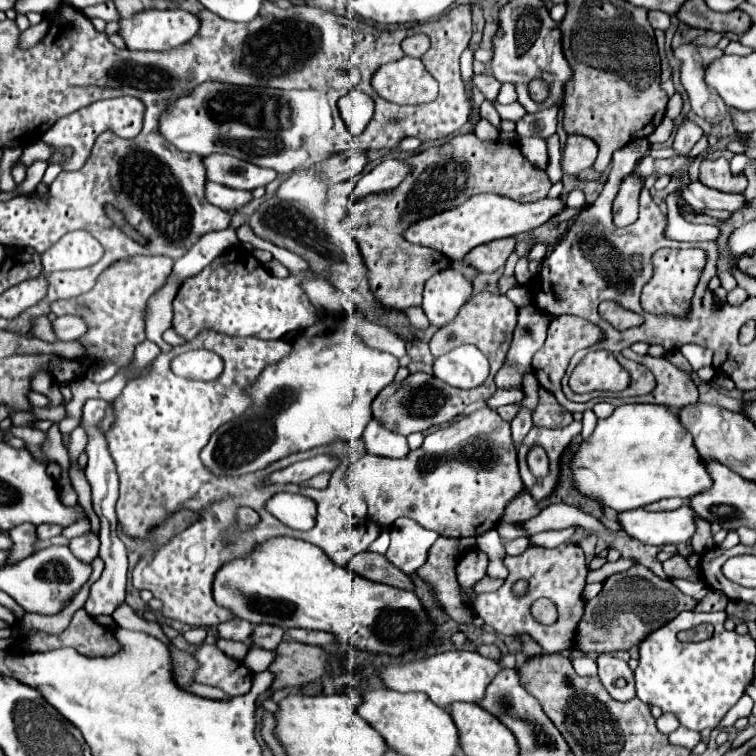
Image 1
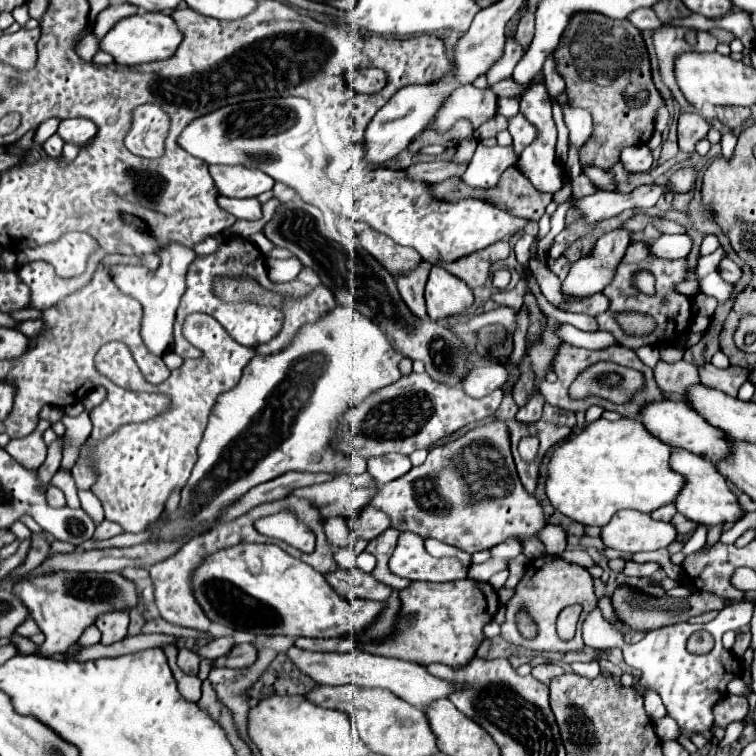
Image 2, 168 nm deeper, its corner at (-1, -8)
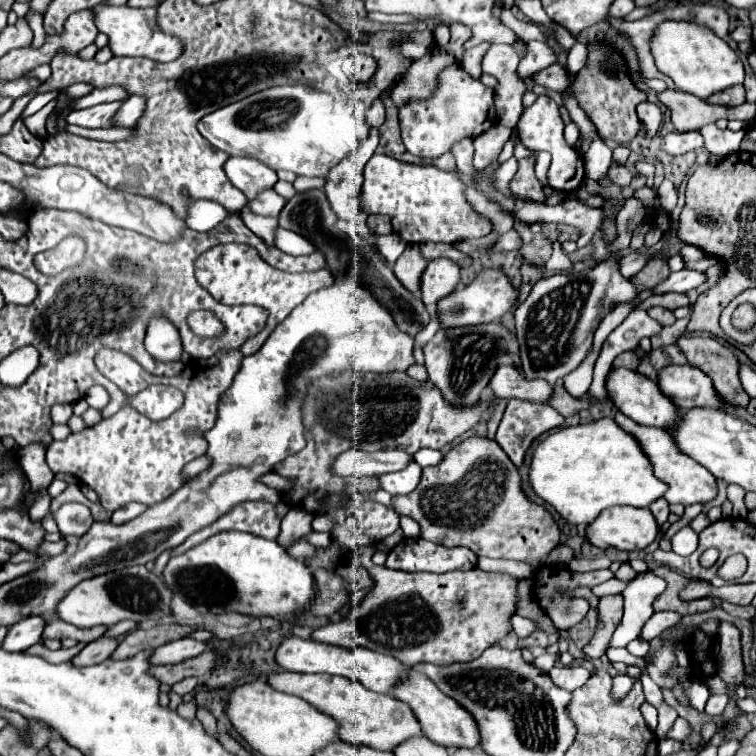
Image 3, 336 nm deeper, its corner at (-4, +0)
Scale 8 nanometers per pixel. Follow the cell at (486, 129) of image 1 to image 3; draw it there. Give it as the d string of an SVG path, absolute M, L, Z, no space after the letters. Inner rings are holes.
M495 124L493 128L489 128L489 132L481 134L475 140L475 158L473 158L475 168L483 170L483 168L491 166L499 158L509 136L511 136L511 128L505 128L501 124Z

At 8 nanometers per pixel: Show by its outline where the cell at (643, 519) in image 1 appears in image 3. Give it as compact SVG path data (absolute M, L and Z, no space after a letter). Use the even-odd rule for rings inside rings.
M613 506L613 508L607 508L605 512L601 512L589 526L587 526L587 540L605 550L607 546L609 548L615 548L615 550L625 550L625 552L631 552L631 550L643 550L647 548L655 536L659 534L659 526L657 522L653 520L653 514L649 512L649 508L623 508L623 506Z

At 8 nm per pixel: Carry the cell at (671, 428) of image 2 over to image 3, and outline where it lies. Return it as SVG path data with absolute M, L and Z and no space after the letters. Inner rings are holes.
M611 368L605 378L605 388L607 388L607 396L613 400L617 410L623 412L625 416L629 416L631 420L635 420L637 424L673 428L673 424L681 418L681 410L657 388L657 384L653 380L639 374L637 370Z

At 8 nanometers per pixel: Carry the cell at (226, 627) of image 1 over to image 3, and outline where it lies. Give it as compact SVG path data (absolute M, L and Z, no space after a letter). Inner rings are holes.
M183 638L183 640L169 642L169 644L155 648L149 656L149 662L153 666L157 666L157 664L177 664L177 662L183 662L187 658L199 656L205 650L207 650L207 644L197 642L193 638Z

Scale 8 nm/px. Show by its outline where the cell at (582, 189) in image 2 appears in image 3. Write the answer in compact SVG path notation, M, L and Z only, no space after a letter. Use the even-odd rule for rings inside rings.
M591 44L589 46L589 64L577 74L573 84L573 96L577 98L579 106L597 126L601 138L615 140L617 144L627 144L639 132L639 118L637 118L637 104L645 102L645 94L635 88L631 82L625 62L617 52L611 52L609 46Z

